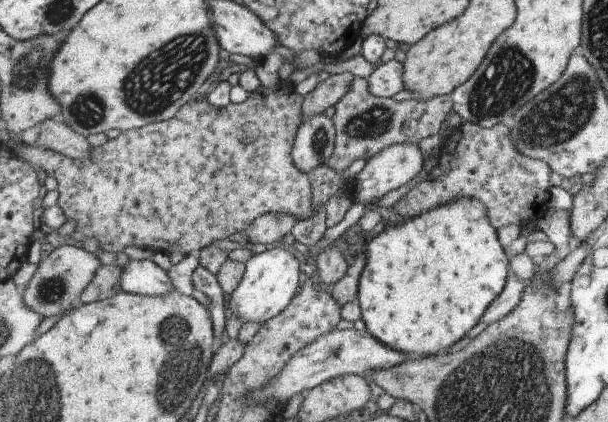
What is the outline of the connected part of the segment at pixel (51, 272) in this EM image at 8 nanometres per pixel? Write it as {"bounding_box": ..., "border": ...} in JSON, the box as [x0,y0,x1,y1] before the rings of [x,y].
{"bounding_box":[24,241,101,319],"border":[[[64,241],[62,246],[54,249],[46,259],[38,263],[35,276],[24,287],[25,304],[42,314],[44,319],[55,314],[64,314],[78,302],[101,266],[97,254],[87,252],[81,245]]]}

